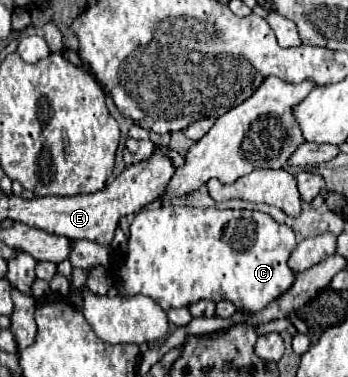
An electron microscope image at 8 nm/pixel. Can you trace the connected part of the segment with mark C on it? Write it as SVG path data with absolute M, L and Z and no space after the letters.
M158 205L142 209L128 237L128 251L118 257L120 263L118 283L124 295L142 293L152 297L164 311L172 307L188 307L200 299L210 299L214 303L226 299L236 305L238 311L260 311L270 305L276 297L284 295L294 281L294 273L288 267L288 257L298 245L294 231L288 225L276 223L268 213L262 211L220 211L220 209L200 209L200 207L174 207Z

